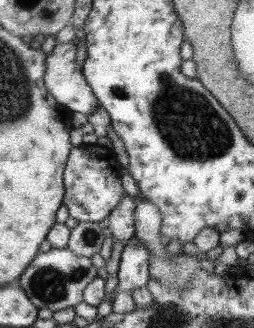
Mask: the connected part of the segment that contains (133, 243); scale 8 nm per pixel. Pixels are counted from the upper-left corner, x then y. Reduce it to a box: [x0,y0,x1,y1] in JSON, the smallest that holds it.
[117,235,151,294]

